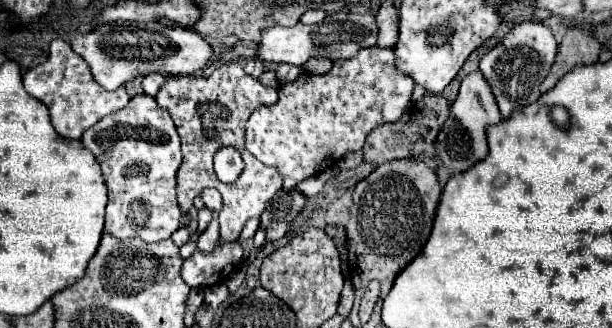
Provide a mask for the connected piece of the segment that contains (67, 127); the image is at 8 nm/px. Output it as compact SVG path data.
M54 39L50 43L50 55L48 55L46 63L30 69L24 75L24 87L34 99L42 101L48 107L52 127L64 139L70 139L70 141L78 141L86 129L96 125L102 117L126 107L128 99L130 99L124 87L120 87L116 91L102 89L94 81L86 61L82 57L78 57L72 51L72 47L62 39Z

